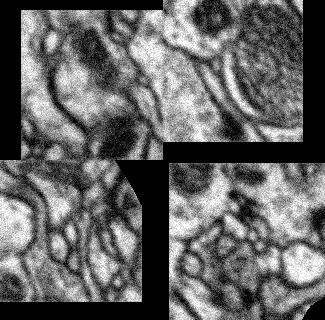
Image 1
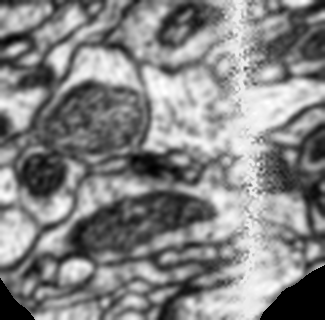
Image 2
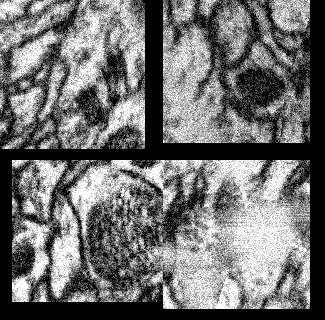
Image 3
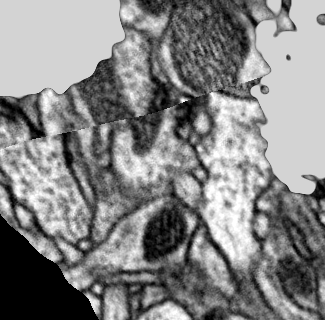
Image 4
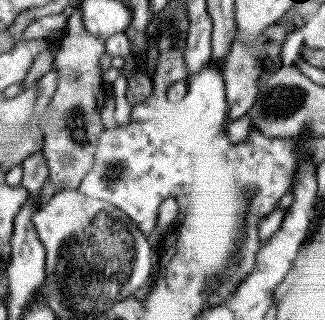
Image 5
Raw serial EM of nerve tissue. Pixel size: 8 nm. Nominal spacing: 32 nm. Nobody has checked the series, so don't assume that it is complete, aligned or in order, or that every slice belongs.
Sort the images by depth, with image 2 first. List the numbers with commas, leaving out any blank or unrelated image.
2, 4, 5, 3, 1

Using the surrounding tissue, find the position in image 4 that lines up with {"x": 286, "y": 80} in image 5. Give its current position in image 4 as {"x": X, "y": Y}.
{"x": 171, "y": 258}

